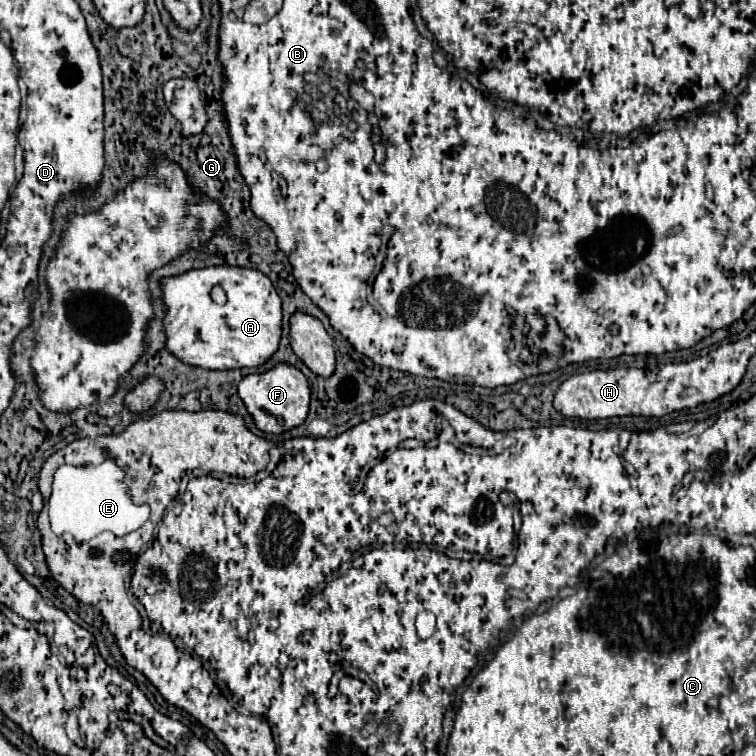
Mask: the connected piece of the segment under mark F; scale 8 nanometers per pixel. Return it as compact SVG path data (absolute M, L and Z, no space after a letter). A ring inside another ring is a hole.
M280 363L272 367L266 373L260 375L246 375L240 385L238 385L238 395L244 401L248 413L252 415L256 427L264 433L276 433L280 435L282 431L290 431L298 425L302 425L308 417L308 403L310 403L310 387L302 371L288 363ZM276 419L284 419L284 427L278 427Z

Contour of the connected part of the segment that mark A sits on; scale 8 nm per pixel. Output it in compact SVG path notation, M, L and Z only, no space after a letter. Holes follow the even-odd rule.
M206 267L206 269L192 269L184 275L170 277L162 281L164 303L168 307L164 327L168 335L166 349L174 353L188 365L204 367L204 369L240 369L240 367L260 367L264 365L276 351L282 339L282 301L272 285L272 281L256 271L244 267ZM214 285L220 285L228 301L226 305L216 305L210 297Z

